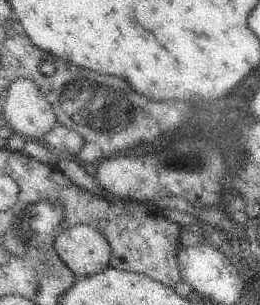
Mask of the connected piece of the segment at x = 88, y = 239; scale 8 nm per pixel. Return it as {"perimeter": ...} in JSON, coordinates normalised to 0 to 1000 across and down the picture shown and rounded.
{"perimeter":[[[331,734],[242,761],[219,780],[212,813],[304,918],[412,885],[438,843],[435,807],[412,770]]]}

